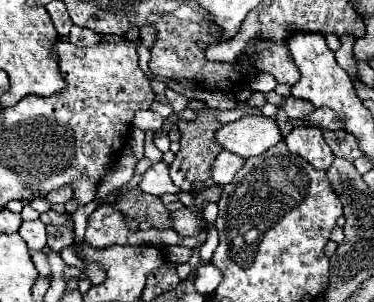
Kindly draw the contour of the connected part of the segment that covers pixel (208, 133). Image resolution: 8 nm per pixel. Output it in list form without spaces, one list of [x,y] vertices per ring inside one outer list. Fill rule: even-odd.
[[[207,106],[203,110],[197,112],[197,118],[191,122],[183,122],[177,124],[179,132],[181,132],[181,150],[177,152],[173,164],[171,164],[171,180],[183,190],[189,192],[193,188],[195,182],[207,182],[211,180],[211,164],[217,158],[217,154],[223,150],[217,142],[215,142],[215,132],[217,128],[221,128],[221,122],[215,118],[213,110],[209,110]]]

